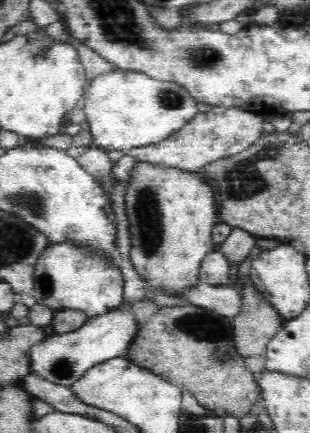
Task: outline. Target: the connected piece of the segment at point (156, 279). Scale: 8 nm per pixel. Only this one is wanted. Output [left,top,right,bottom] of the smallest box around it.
[124,160,220,293]

